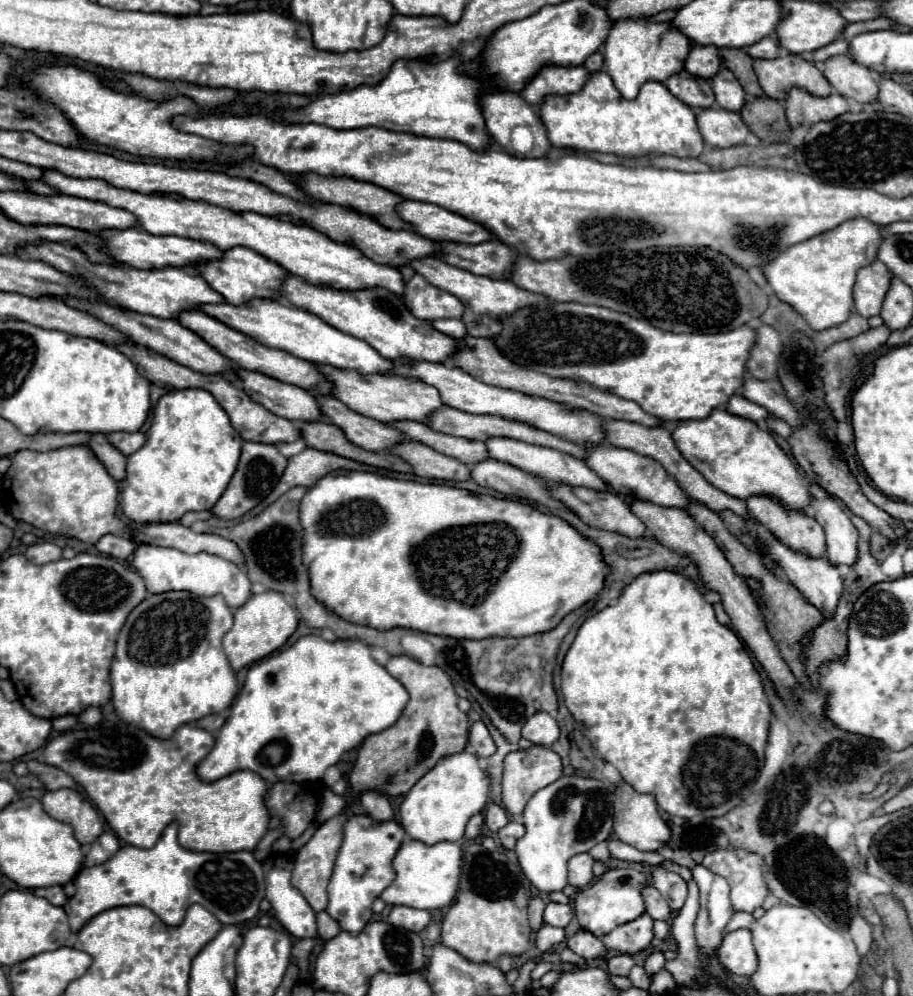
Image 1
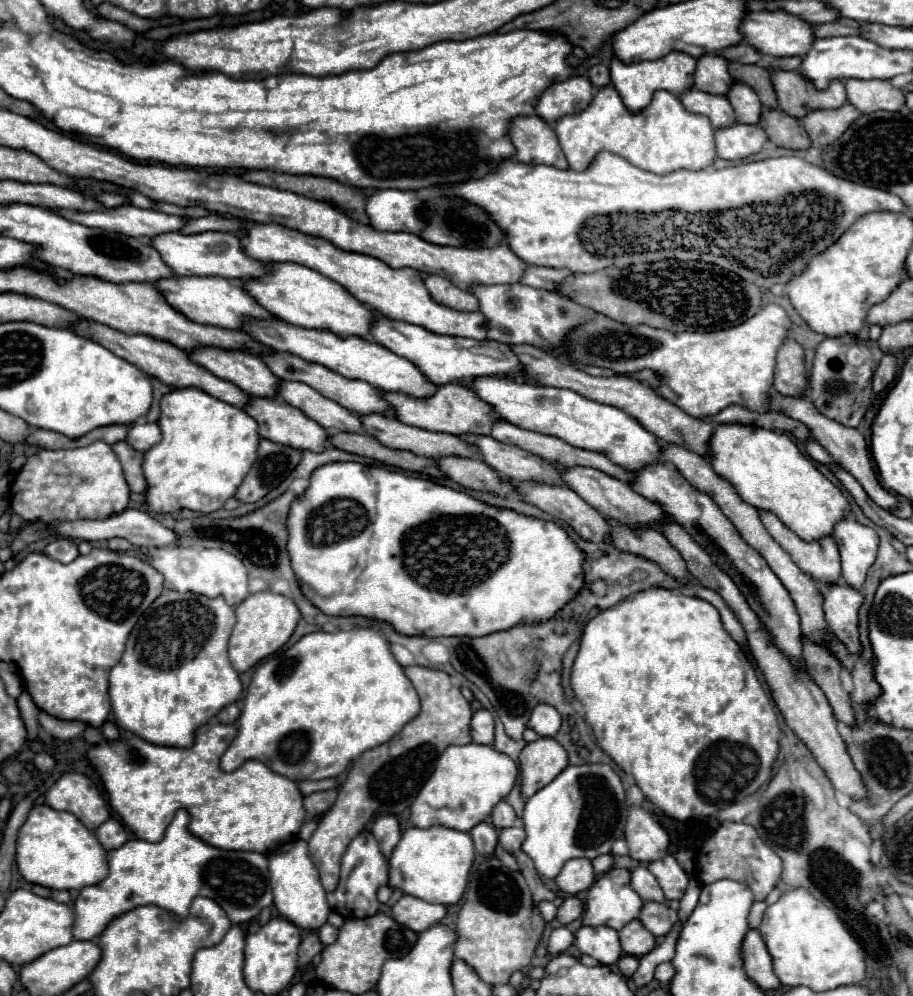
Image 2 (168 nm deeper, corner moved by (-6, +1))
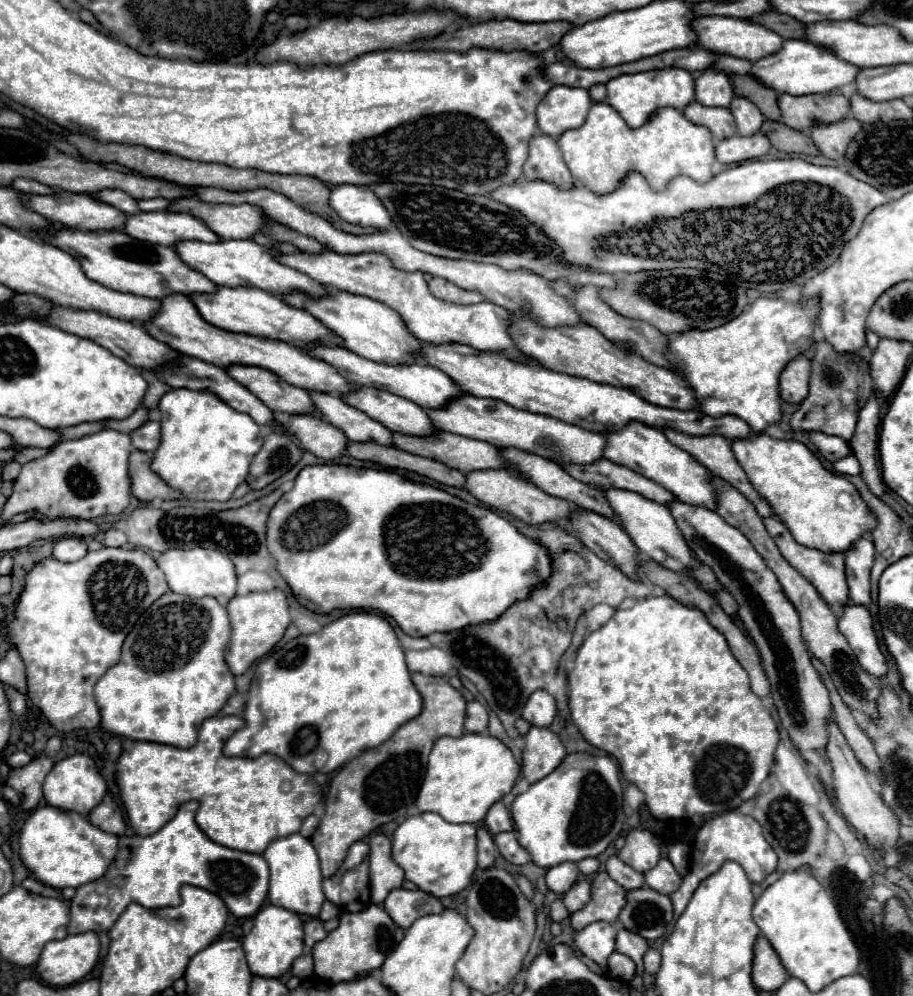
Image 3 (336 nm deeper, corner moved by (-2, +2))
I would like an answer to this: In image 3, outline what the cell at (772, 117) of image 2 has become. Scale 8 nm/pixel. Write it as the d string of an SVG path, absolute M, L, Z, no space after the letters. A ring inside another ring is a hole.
M765 119L761 133L771 139L771 145L783 153L803 153L803 155L817 155L817 147L811 137L803 131L795 131L781 121Z

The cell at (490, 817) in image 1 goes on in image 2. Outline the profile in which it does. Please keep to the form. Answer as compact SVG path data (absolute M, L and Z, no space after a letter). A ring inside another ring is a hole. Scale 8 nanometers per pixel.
M501 800L501 802L493 808L491 822L493 822L493 826L495 826L497 830L513 826L513 822L515 822L515 812L513 812L513 808L511 808L505 800Z

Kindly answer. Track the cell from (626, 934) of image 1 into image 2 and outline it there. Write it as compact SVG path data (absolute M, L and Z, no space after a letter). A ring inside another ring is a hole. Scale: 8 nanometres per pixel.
M631 920L629 924L625 924L619 932L619 940L625 954L639 958L655 948L655 936L651 936L651 932L647 932L643 924L639 924L639 920Z

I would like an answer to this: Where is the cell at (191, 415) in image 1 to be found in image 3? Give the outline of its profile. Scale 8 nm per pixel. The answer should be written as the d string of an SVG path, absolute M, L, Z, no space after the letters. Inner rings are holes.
M171 389L159 401L161 411L161 441L153 453L151 469L185 499L191 501L227 501L239 483L245 481L249 463L261 449L261 427L247 415L231 409L209 391Z

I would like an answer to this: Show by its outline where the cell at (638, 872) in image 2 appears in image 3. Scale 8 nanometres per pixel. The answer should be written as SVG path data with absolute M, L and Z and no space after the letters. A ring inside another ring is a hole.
M611 857L607 861L607 873L611 875L613 881L617 881L623 889L631 891L631 889L641 889L643 883L643 873L635 871L633 867L629 867L627 863L623 863L619 857Z

